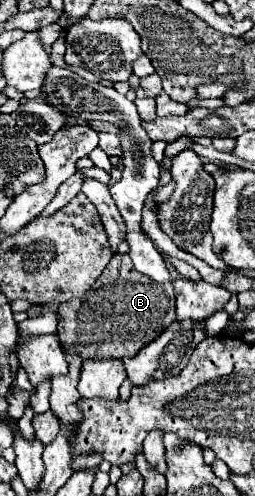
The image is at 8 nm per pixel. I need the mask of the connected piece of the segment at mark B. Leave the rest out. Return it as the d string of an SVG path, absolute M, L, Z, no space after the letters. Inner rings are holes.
M117 253L91 291L63 303L57 313L57 335L65 351L77 353L83 359L123 359L133 357L175 321L175 293L171 281L155 283L133 269L129 255ZM119 317L125 317L125 321L119 323Z

